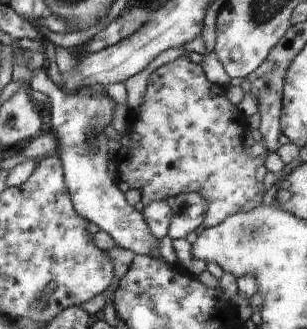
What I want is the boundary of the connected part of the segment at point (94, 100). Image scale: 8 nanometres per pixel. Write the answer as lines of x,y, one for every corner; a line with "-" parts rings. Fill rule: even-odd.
46,67
35,69
29,82
34,90
39,90
48,96
48,110
51,112
52,131
57,138
57,155
62,159
66,187
73,198
75,212
83,220
91,221
113,238
115,245
134,252
136,255
148,255
151,250
157,250
160,240
150,231
146,217
135,210
125,199
117,183
109,176
107,168
107,142
105,128
111,125
112,103
103,94
95,94
90,87
74,93
63,92
48,77

